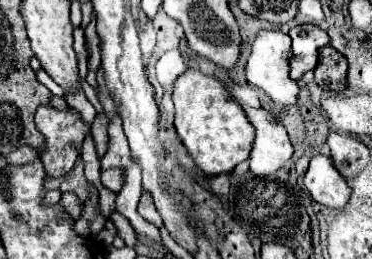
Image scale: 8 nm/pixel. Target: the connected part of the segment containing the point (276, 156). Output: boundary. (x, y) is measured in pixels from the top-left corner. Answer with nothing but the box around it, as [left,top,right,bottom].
[245,106,293,176]

